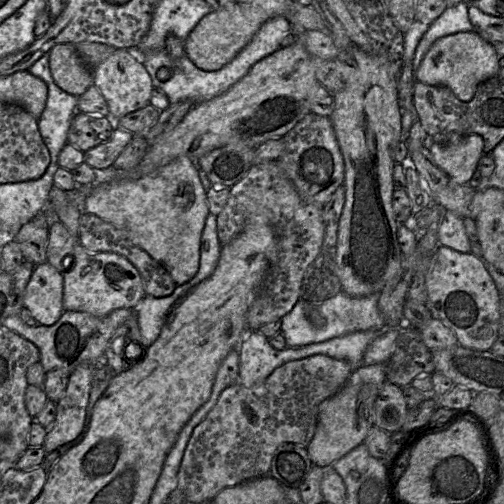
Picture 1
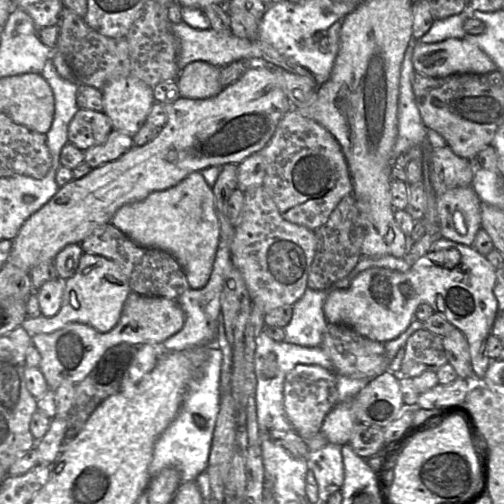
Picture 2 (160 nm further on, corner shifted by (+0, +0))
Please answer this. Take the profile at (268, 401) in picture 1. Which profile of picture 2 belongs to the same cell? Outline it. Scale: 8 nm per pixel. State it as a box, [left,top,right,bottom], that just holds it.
[284,365,337,440]

